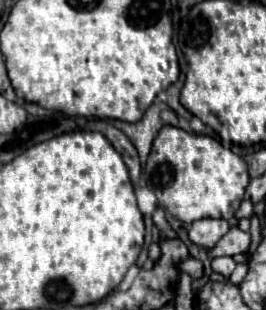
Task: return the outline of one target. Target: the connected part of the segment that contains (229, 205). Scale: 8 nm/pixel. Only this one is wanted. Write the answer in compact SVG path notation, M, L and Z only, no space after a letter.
M176 126L160 128L144 170L146 184L156 194L160 206L188 224L200 218L232 218L250 182L246 162L224 148L219 139L186 132Z

